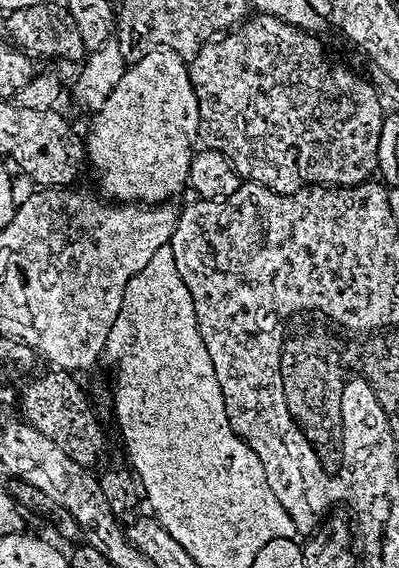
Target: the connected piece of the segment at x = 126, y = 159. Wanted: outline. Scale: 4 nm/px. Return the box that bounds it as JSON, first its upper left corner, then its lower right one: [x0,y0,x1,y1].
[87,47,199,203]

